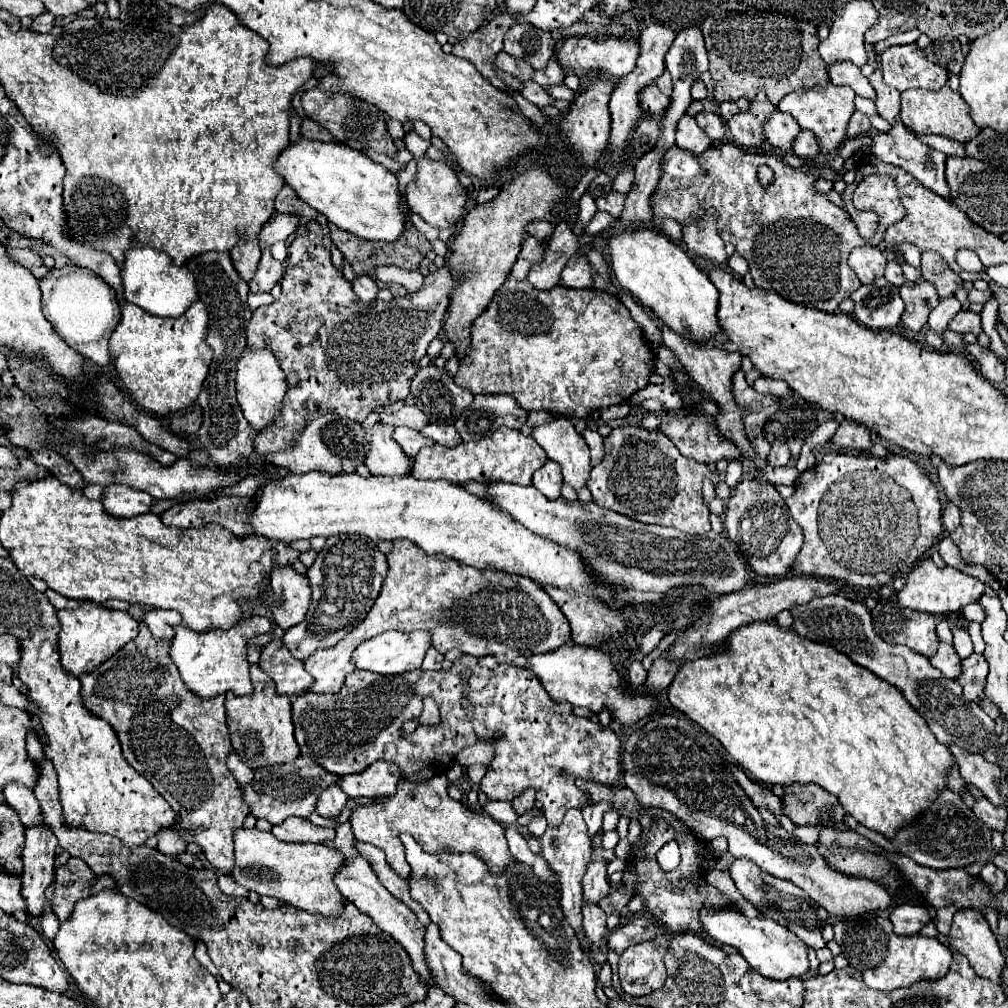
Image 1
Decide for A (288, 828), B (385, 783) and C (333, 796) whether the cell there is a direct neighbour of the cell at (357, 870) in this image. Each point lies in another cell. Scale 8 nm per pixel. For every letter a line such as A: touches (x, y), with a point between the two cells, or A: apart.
A: apart
B: apart
C: apart

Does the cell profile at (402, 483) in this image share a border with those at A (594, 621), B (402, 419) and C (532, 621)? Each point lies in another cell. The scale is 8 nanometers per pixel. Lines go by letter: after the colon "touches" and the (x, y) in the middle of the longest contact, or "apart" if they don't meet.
A: touches (576, 592)
B: apart
C: touches (467, 563)

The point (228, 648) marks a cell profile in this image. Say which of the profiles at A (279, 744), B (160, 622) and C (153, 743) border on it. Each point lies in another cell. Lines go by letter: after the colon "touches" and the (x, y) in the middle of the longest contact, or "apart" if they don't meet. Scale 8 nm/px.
A: touches (247, 693)
B: touches (174, 628)
C: touches (184, 681)

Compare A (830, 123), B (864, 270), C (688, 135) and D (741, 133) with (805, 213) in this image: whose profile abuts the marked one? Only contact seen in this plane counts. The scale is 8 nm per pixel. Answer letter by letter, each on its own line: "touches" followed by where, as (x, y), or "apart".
A: apart
B: touches (850, 266)
C: touches (691, 151)
D: touches (742, 148)

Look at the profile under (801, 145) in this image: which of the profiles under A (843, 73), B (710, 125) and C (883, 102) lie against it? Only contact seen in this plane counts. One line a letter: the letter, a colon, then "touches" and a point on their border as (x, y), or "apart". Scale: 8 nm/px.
A: apart
B: apart
C: apart

